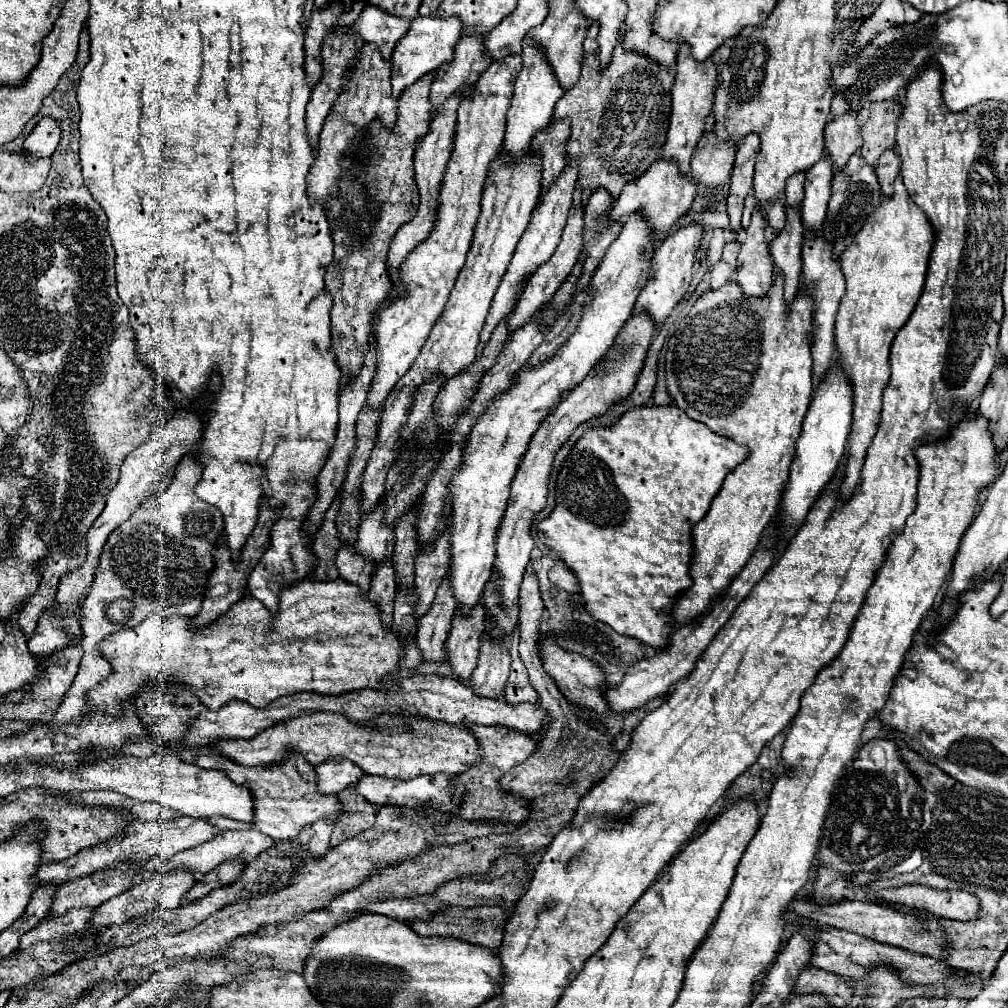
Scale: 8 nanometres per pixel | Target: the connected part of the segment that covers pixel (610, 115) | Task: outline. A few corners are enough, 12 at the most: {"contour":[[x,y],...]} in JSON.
{"contour":[[588,27],[566,161],[584,207],[658,159],[674,71],[620,43],[600,71]]}

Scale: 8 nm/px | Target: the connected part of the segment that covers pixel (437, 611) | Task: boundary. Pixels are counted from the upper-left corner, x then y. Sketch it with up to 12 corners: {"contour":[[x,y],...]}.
{"contour":[[442,581],[432,609],[420,619],[416,645],[424,663],[446,659],[452,591]]}

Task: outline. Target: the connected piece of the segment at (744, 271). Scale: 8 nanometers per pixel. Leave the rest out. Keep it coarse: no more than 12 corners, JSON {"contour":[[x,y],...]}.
{"contour":[[752,215],[738,253],[744,297],[764,297],[772,263],[764,215]]}

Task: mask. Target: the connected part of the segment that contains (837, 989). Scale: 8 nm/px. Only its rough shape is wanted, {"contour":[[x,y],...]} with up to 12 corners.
{"contour":[[806,971],[796,991],[850,997],[852,989],[828,971]]}

